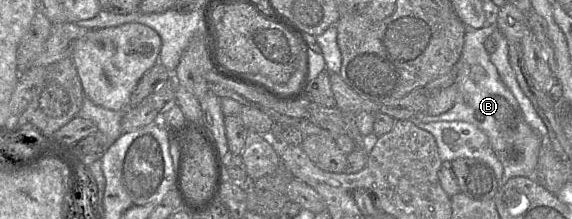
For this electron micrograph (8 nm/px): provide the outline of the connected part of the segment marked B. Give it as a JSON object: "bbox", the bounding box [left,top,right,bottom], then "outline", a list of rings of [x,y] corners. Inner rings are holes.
{"bbox":[417,25,542,188],"outline":[[[485,25],[481,29],[466,27],[462,53],[453,71],[455,74],[456,99],[453,107],[439,115],[417,114],[421,122],[464,121],[486,134],[489,144],[502,162],[503,176],[498,188],[510,178],[524,176],[536,179],[536,166],[542,145],[539,136],[525,121],[521,107],[512,92],[502,82],[497,68],[490,61],[490,55],[484,48],[484,41],[490,37],[497,25]]]}

